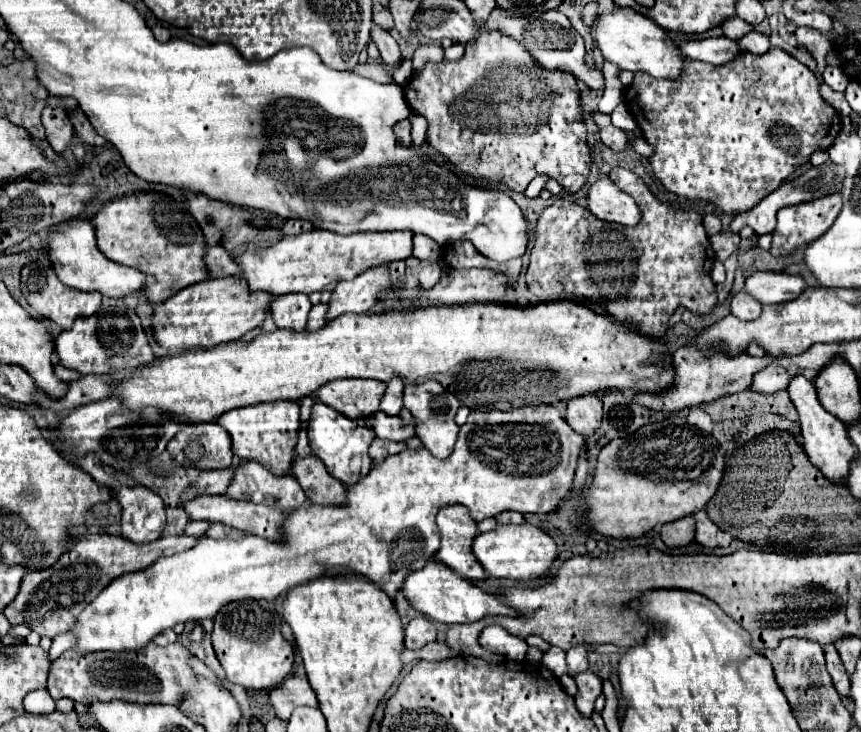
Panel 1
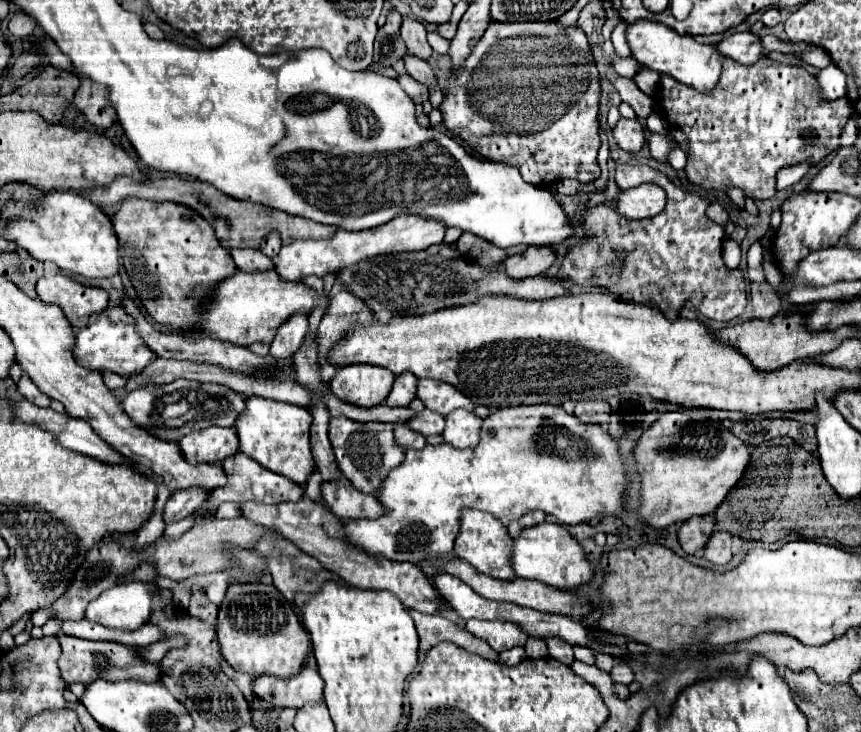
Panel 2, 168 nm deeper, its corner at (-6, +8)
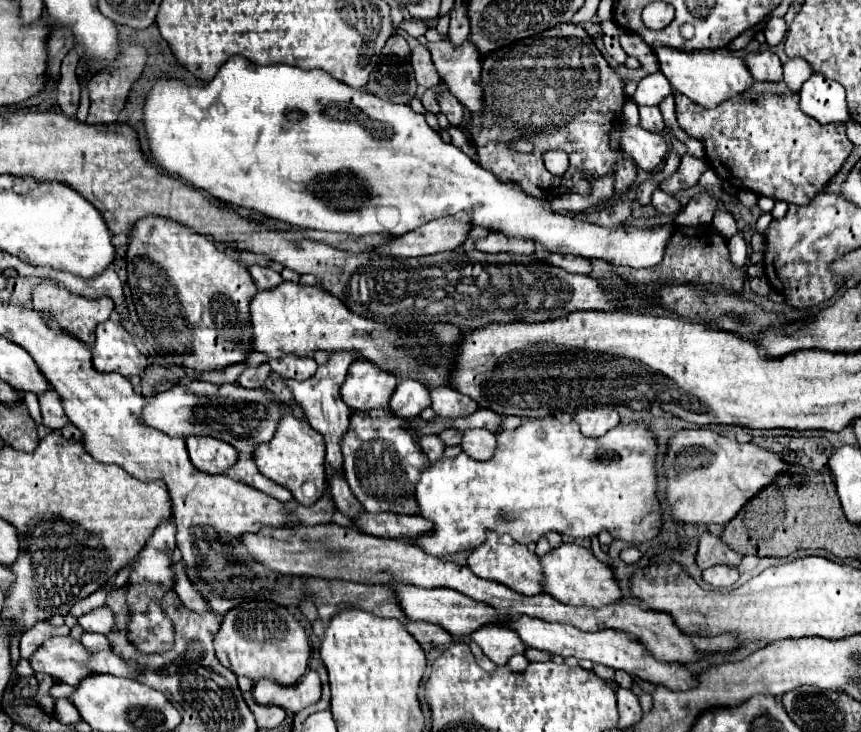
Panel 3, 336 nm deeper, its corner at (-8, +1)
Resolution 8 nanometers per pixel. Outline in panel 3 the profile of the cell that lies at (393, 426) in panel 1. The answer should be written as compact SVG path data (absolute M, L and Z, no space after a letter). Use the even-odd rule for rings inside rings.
M450 428L450 430L442 430L440 434L440 440L446 444L446 446L458 446L460 444L460 432L458 430L454 430L454 428Z

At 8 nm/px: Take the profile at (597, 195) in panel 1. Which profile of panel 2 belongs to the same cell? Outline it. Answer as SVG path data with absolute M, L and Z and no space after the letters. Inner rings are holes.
M644 183L618 193L618 213L628 219L646 219L658 215L666 205L666 193L658 185Z

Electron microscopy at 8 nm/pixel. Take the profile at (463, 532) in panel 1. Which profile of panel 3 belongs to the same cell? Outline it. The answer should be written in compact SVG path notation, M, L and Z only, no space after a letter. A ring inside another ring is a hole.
M486 532L486 540L472 550L472 554L468 556L468 568L486 580L494 580L500 582L508 588L512 588L514 592L532 596L532 594L540 594L540 580L542 580L542 568L538 564L538 556L534 552L530 552L524 544L518 544L516 540L512 540L508 534L498 536L496 532Z

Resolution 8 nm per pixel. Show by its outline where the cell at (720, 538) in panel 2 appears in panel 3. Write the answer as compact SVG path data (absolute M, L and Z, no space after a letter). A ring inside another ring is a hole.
M712 566L702 572L702 578L714 588L730 588L738 580L738 572L732 566Z

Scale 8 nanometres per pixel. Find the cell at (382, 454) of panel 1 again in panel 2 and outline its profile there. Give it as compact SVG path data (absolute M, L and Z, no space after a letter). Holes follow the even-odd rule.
M396 425L394 437L402 447L408 447L408 449L422 449L426 445L426 437L422 433L408 429L408 425Z

